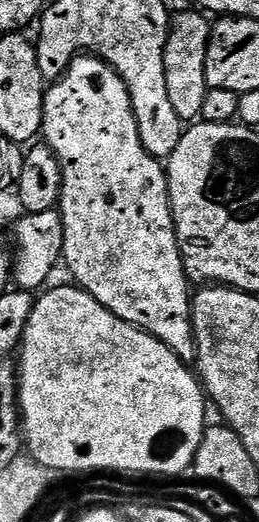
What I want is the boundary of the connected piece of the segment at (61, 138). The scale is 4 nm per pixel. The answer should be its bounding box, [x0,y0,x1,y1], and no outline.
[40,56,197,364]

